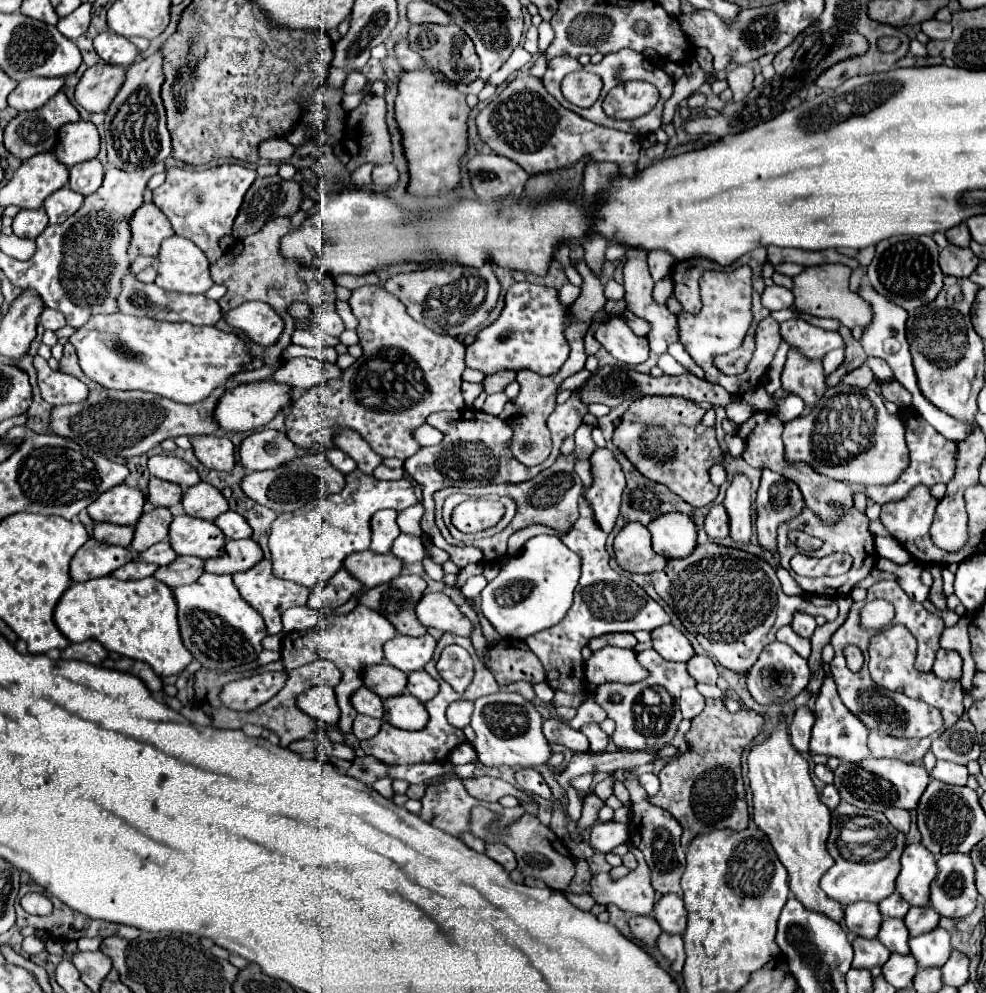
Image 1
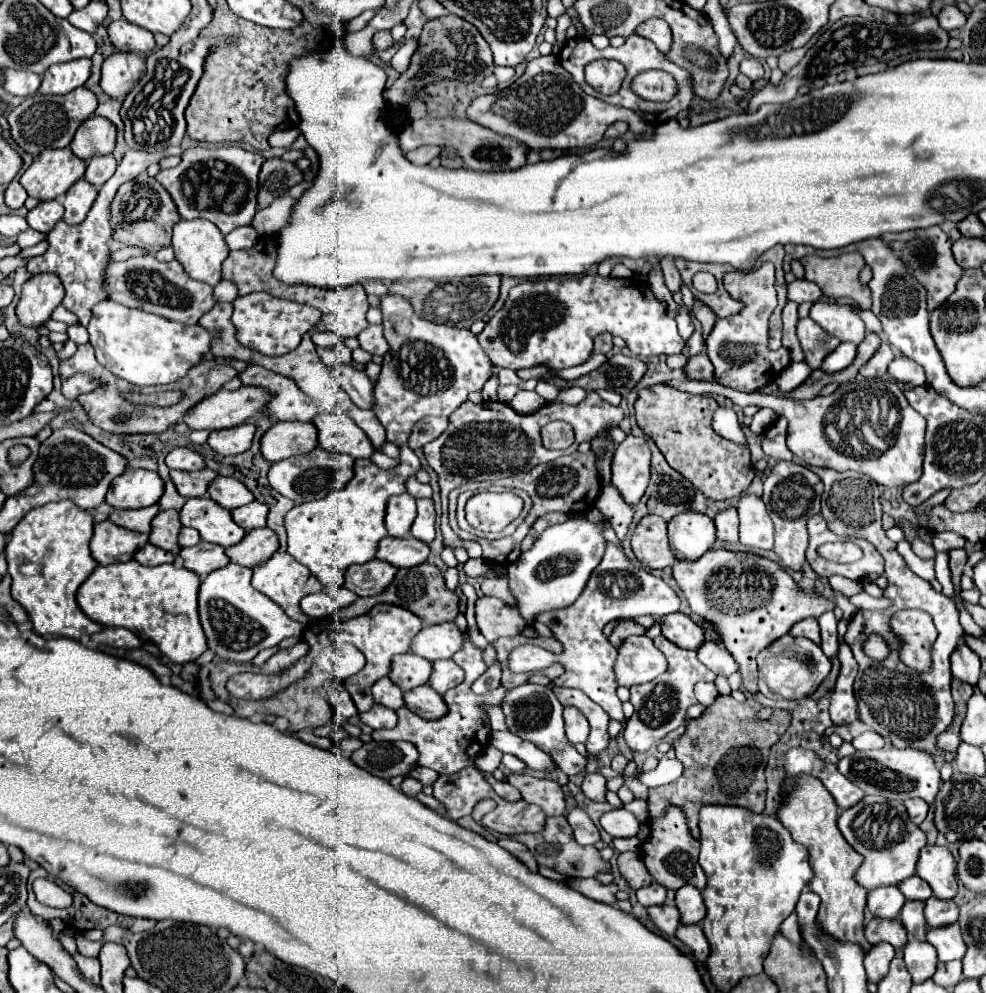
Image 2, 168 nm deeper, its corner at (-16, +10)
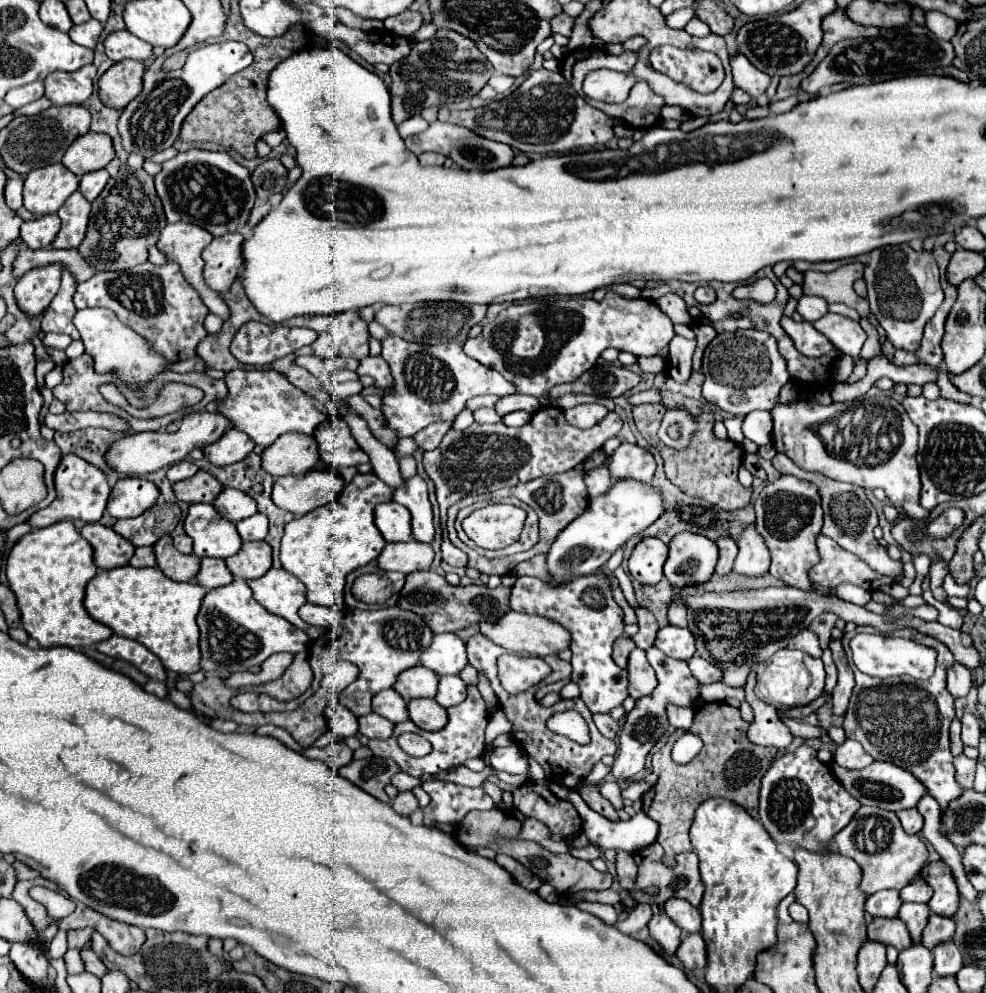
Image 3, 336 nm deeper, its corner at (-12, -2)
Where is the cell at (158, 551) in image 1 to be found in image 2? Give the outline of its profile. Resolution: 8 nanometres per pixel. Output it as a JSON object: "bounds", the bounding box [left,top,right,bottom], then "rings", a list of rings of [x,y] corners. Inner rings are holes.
{"bounds":[178,527,200,547],"rings":[[[182,527],[178,541],[180,541],[180,545],[182,545],[182,547],[192,547],[192,545],[200,543],[200,535],[198,535],[198,531],[196,531],[196,529]]]}

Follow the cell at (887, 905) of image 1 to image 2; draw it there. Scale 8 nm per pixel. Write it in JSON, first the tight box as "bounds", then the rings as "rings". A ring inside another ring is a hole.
{"bounds":[898,875,932,901],"rings":[[[918,875],[904,879],[904,883],[900,883],[898,887],[904,893],[904,897],[910,899],[910,901],[926,901],[926,899],[932,897],[932,889]]]}

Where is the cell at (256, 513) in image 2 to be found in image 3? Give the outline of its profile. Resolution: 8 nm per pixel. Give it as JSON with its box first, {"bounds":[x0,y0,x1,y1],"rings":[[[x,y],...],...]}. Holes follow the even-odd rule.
{"bounds":[236,513,268,541],"rings":[[[256,513],[244,521],[238,521],[236,527],[242,541],[260,541],[268,535],[268,517],[262,513]]]}

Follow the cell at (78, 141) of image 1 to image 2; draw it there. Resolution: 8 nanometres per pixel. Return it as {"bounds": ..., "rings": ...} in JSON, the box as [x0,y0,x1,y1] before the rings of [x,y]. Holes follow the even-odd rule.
{"bounds":[70,115,116,161],"rings":[[[92,115],[88,117],[76,131],[70,149],[80,157],[82,161],[88,161],[96,155],[108,155],[112,153],[116,145],[116,127],[106,117]]]}

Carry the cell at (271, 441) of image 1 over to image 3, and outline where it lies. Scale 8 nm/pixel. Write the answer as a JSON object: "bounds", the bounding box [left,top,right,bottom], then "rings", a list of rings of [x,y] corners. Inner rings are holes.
{"bounds":[262,433,318,477],"rings":[[[284,433],[262,451],[262,467],[272,477],[306,473],[318,463],[314,437],[304,433]]]}

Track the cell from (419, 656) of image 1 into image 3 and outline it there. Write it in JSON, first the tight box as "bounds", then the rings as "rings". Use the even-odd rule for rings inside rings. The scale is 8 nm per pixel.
{"bounds":[420,633,468,675],"rings":[[[456,633],[434,635],[430,647],[420,655],[420,665],[432,669],[436,675],[458,675],[466,667],[466,663],[468,663],[466,645],[464,645],[464,641]]]}

